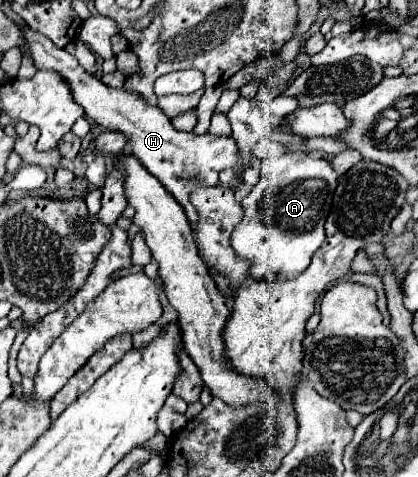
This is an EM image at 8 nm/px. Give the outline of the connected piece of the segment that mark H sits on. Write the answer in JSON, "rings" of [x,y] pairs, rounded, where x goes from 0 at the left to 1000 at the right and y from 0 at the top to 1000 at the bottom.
{"rings":[[[55,65],[60,69],[60,86],[65,86],[65,103],[79,115],[79,132],[89,145],[127,145],[136,149],[151,166],[165,170],[170,191],[179,212],[203,229],[208,249],[218,249],[222,258],[251,266],[251,270],[270,270],[270,275],[294,275],[309,296],[313,296],[313,321],[323,329],[333,329],[333,338],[347,346],[347,354],[371,367],[400,400],[409,400],[409,409],[438,430],[447,459],[457,468],[467,468],[471,459],[471,442],[467,434],[457,434],[457,426],[447,421],[447,409],[462,400],[462,392],[471,388],[519,388],[519,367],[533,354],[572,354],[572,346],[581,346],[581,338],[572,338],[572,308],[562,304],[557,287],[519,287],[505,279],[490,283],[467,283],[462,275],[423,275],[409,258],[404,245],[385,233],[371,229],[366,220],[352,220],[352,212],[342,212],[342,203],[333,203],[333,195],[313,195],[304,187],[270,187],[256,182],[251,174],[242,174],[232,161],[213,157],[189,132],[184,124],[160,111],[156,103],[132,99],[112,78],[103,78],[89,65]]]}

